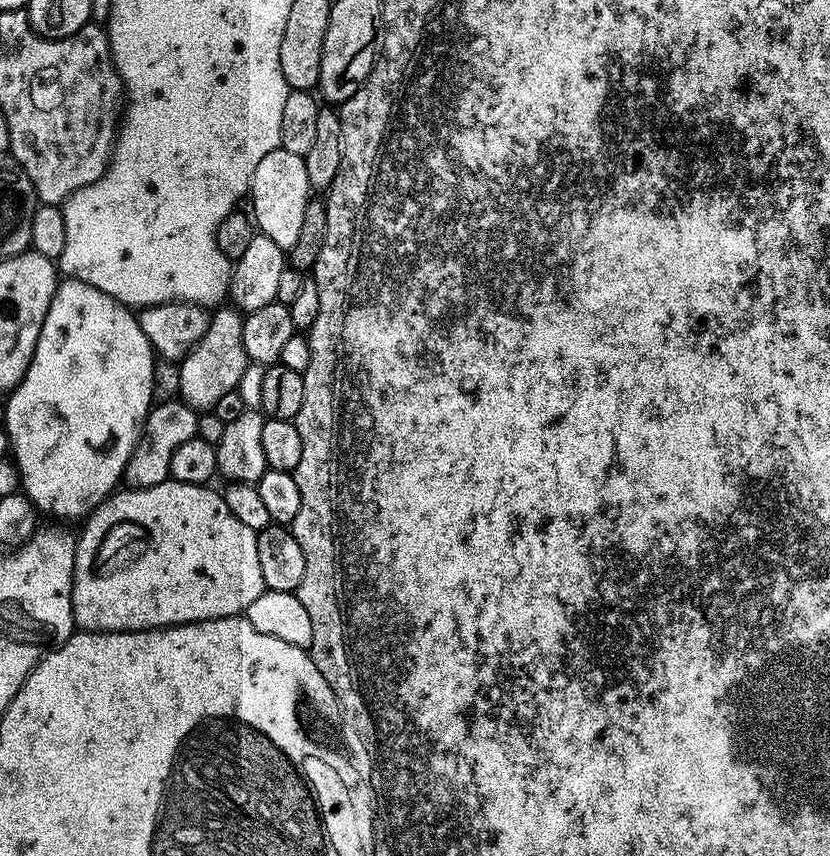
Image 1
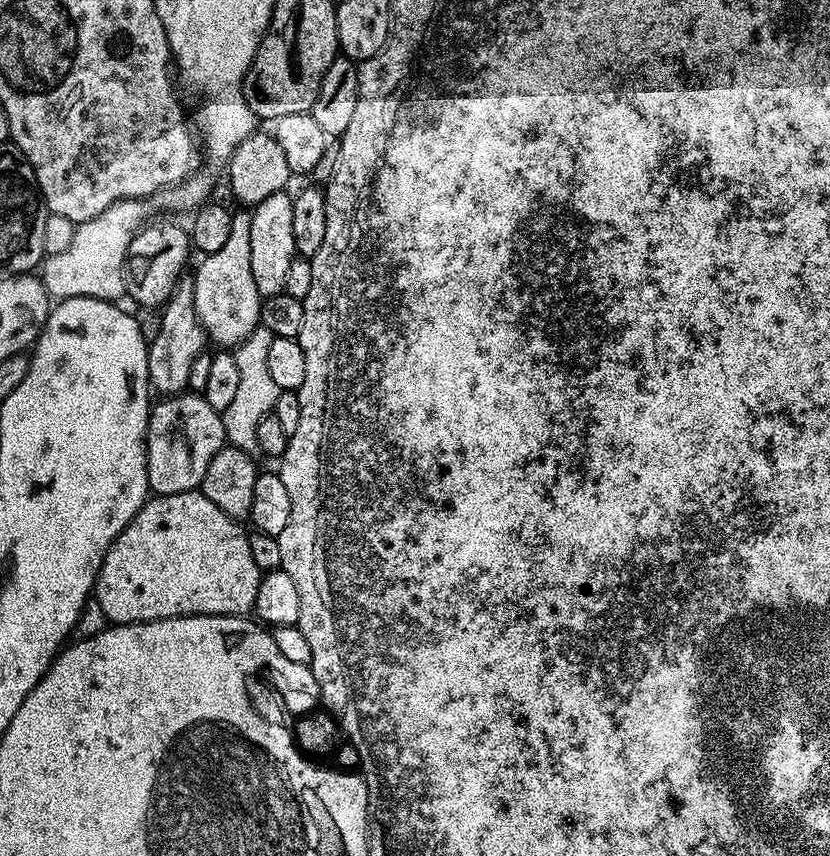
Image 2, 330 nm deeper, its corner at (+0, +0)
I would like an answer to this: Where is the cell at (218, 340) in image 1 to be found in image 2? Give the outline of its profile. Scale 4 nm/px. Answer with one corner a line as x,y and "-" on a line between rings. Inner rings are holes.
240,210
240,213
237,211
233,215
229,241
222,246
222,250
214,250
201,259
204,261
196,272
196,285
190,288
196,317
200,319
207,339
220,344
216,346
224,350
232,350
243,344
262,324
262,297
252,269
251,225
247,211

